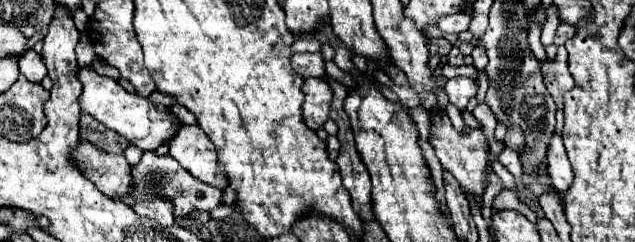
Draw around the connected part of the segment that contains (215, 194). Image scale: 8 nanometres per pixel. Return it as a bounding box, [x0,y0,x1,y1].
[119,151,221,217]

